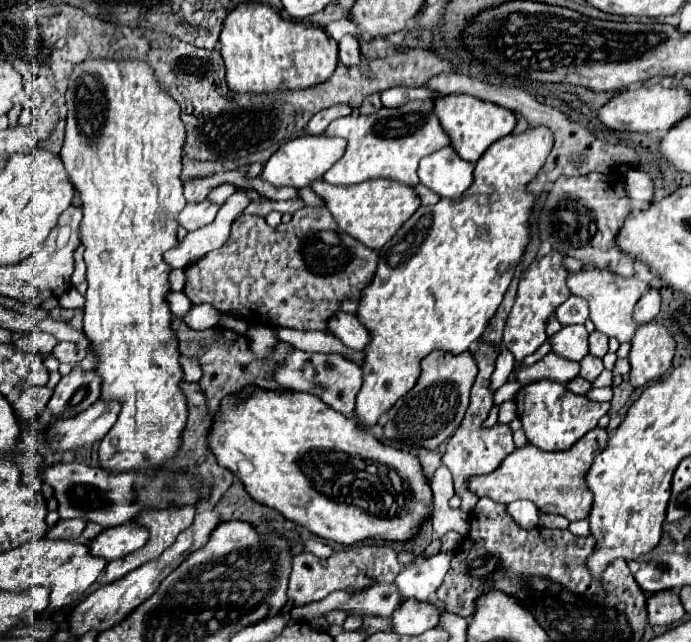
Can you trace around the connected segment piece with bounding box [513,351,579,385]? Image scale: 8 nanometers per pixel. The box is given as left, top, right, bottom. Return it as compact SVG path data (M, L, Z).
M551 351L541 361L537 361L535 365L529 365L529 367L515 361L513 371L515 371L515 377L521 385L527 385L527 383L541 379L541 377L547 377L547 379L559 381L559 383L569 383L573 377L579 375L579 363L567 361Z

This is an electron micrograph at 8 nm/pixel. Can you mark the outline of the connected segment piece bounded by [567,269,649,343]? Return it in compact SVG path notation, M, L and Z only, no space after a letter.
M585 269L581 273L569 273L567 285L573 295L585 297L587 301L601 301L601 303L589 303L591 321L601 333L605 333L607 337L615 337L621 343L633 339L637 329L637 323L633 319L633 307L641 299L641 295L649 289L645 281L637 277L619 277L607 269Z

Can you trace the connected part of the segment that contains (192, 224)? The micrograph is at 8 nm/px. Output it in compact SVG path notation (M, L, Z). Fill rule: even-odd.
M201 201L201 203L187 203L185 209L179 213L177 223L185 227L187 231L195 231L199 227L205 227L211 223L217 215L217 205L211 201Z

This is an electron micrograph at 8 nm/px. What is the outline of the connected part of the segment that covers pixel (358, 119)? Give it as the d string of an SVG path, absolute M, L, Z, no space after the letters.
M425 99L407 101L405 105L395 109L381 107L379 113L373 115L347 115L343 119L335 119L325 133L347 139L347 151L323 175L323 179L331 185L353 185L375 177L387 177L415 187L419 183L417 177L419 159L451 143L433 109L435 101Z

